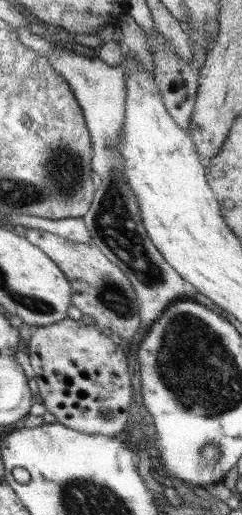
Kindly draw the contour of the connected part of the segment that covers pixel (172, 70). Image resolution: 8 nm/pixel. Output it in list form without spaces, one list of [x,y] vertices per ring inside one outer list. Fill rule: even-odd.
[[[155,28],[148,35],[147,43],[148,50],[152,53],[153,63],[155,64],[154,78],[159,86],[165,107],[173,116],[173,119],[188,133],[188,123],[191,121],[193,105],[195,105],[198,90],[198,77],[206,59],[206,51],[204,51],[204,48],[198,48],[195,51],[195,59],[183,61],[179,57],[180,55],[175,53],[169,40]]]

